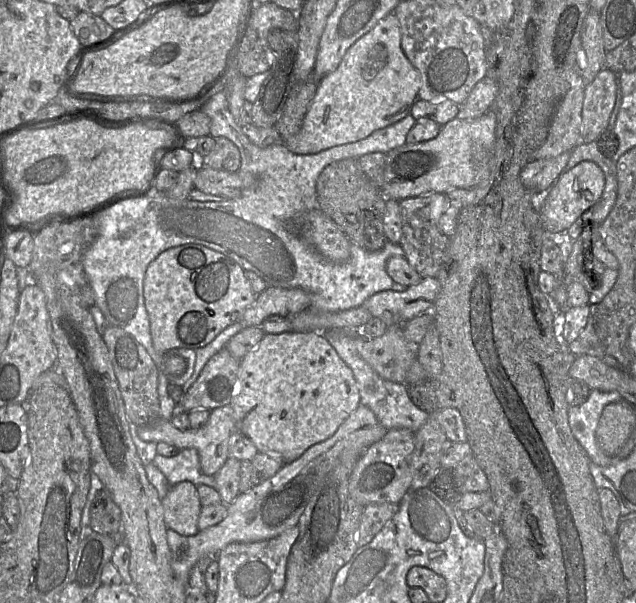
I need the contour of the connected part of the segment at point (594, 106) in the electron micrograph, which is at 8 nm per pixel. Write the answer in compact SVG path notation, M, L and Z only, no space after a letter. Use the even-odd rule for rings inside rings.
M605 67L585 87L580 143L597 141L608 128L618 87L618 74Z

